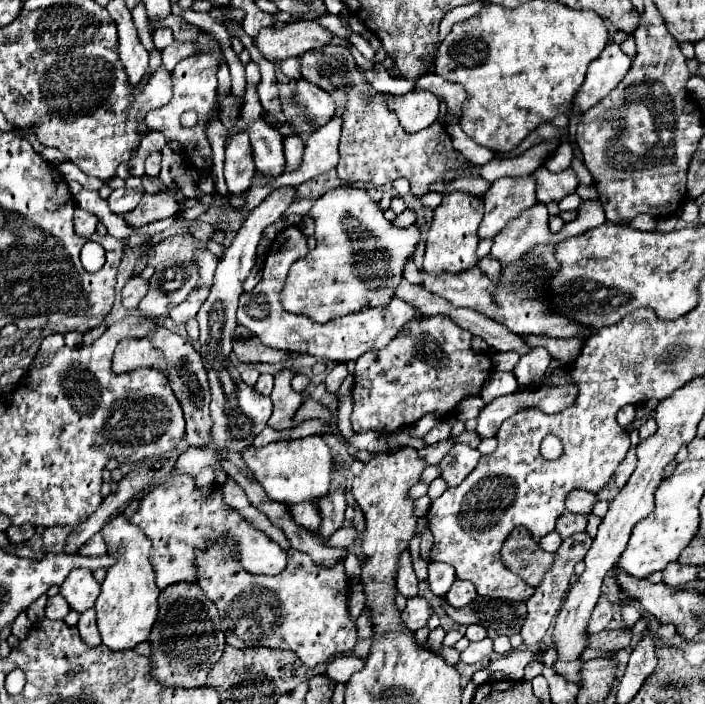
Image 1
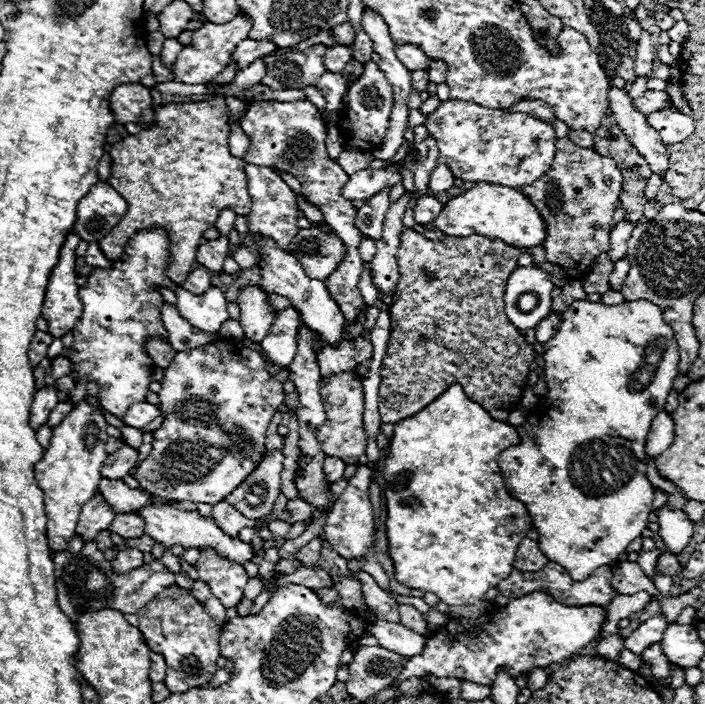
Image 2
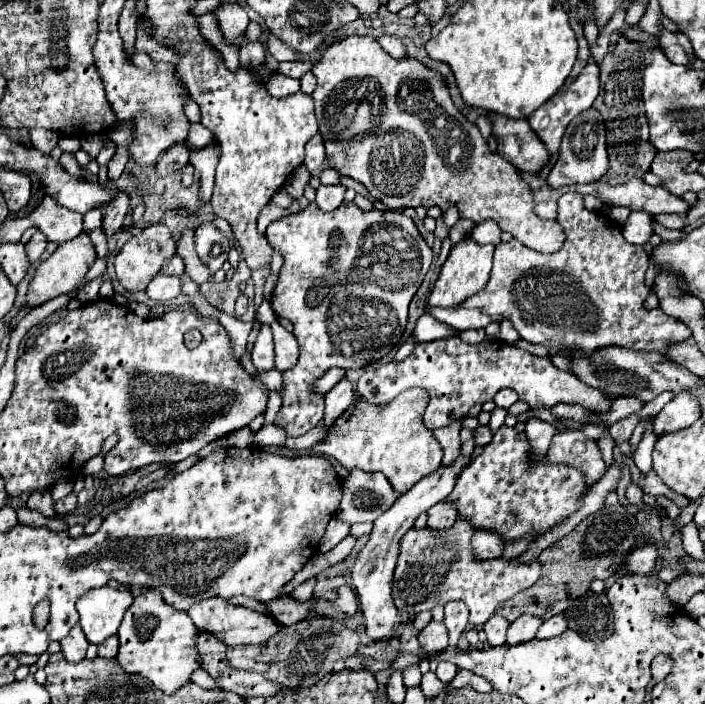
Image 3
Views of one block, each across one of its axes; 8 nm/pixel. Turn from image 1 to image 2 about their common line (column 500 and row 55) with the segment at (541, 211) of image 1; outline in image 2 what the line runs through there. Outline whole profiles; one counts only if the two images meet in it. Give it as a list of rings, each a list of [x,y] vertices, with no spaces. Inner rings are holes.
[[[246,38],[242,40],[242,44],[238,44],[238,48],[234,48],[234,56],[230,56],[230,64],[236,64],[238,70],[244,70],[248,64],[252,64],[264,54],[270,54],[272,50],[276,50],[272,42],[260,42],[260,40]]]

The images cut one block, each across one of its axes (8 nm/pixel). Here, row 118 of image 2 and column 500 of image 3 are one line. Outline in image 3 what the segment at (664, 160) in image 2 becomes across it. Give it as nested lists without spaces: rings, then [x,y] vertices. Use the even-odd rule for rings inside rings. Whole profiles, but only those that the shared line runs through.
[[[494,614],[486,624],[484,624],[484,632],[486,632],[486,642],[490,646],[502,646],[506,642],[506,630],[508,630],[510,622],[500,616],[500,614]]]

